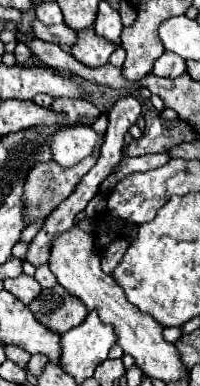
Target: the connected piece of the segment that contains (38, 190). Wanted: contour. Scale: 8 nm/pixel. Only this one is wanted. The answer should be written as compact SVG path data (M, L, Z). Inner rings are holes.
M87 157L75 167L59 167L59 163L35 163L35 167L27 173L23 187L23 203L27 207L27 225L45 221L51 211L67 195L75 191L79 181L87 175L87 171L95 165L95 157Z

